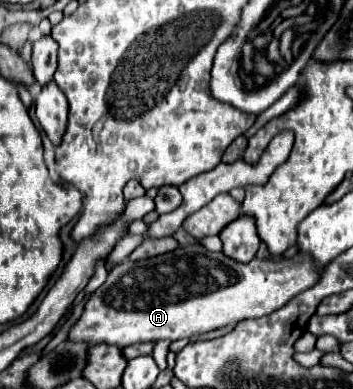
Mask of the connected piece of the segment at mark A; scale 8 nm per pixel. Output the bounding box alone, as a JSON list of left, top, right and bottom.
[67,245,319,347]

